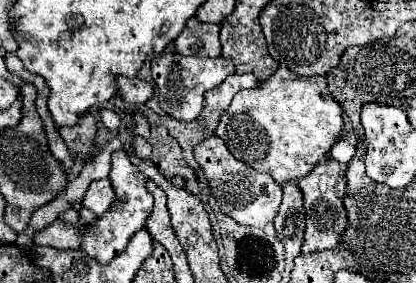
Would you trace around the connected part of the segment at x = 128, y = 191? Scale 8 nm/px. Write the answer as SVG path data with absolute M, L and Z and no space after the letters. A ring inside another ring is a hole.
M125 151L113 153L113 165L111 165L109 179L115 187L117 203L111 205L111 209L103 213L97 223L87 227L83 235L83 251L87 251L99 263L109 263L115 255L119 255L127 247L129 239L145 225L145 219L149 217L153 209L153 197L147 191L147 177L129 161Z

